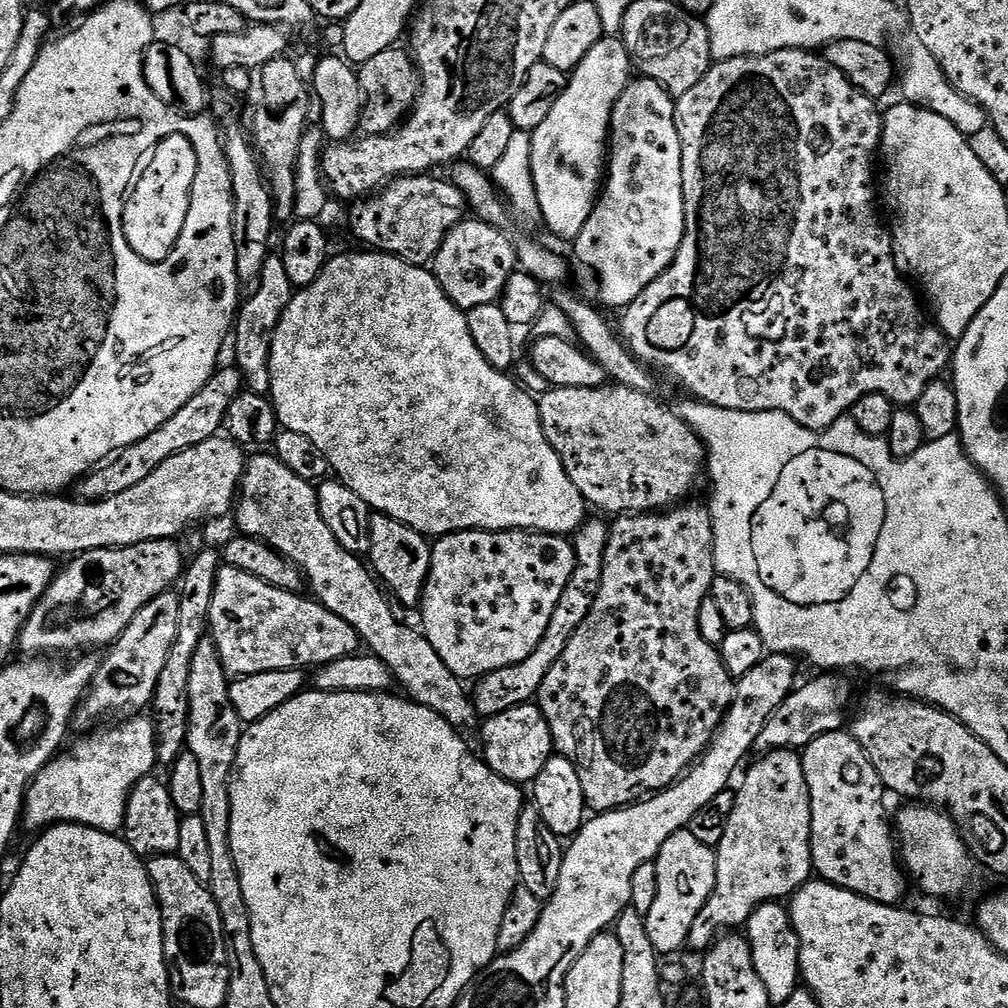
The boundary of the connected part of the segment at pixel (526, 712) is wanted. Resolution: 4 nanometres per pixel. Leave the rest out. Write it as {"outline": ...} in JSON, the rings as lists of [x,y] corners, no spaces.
{"outline":[[[536,702],[514,706],[514,710],[502,710],[502,714],[487,717],[479,725],[479,732],[479,751],[484,763],[490,766],[490,770],[494,770],[494,774],[506,778],[512,784],[531,785],[547,760],[554,755],[550,726]]]}

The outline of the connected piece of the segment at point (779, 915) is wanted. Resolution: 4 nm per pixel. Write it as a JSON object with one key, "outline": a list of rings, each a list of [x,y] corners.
{"outline":[[[773,902],[758,906],[750,914],[746,925],[746,939],[752,951],[752,965],[766,988],[766,994],[773,1006],[790,998],[801,987],[800,943],[792,925],[792,918],[783,903]]]}

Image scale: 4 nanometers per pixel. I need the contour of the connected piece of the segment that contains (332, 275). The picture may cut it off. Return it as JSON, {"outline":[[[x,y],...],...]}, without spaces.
{"outline":[[[359,250],[345,256],[333,255],[324,265],[318,278],[310,286],[293,291],[290,306],[274,330],[270,346],[270,399],[276,410],[276,418],[281,429],[293,432],[304,440],[309,440],[324,455],[324,460],[333,468],[335,479],[350,486],[362,502],[366,502],[373,513],[381,512],[390,518],[398,518],[406,526],[418,530],[429,538],[449,536],[451,532],[545,532],[551,536],[571,537],[580,529],[586,519],[584,495],[570,482],[562,458],[550,446],[540,421],[540,406],[537,397],[511,380],[508,372],[500,372],[474,346],[470,338],[468,318],[465,309],[460,308],[442,290],[427,267],[408,264],[385,252]]]}

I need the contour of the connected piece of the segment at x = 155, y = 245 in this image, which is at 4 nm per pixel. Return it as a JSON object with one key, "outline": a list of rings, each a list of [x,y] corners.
{"outline":[[[168,136],[142,158],[130,173],[128,191],[124,197],[124,233],[126,242],[150,264],[166,259],[186,226],[186,214],[190,210],[192,183],[198,170],[198,158],[194,146],[184,136]]]}

